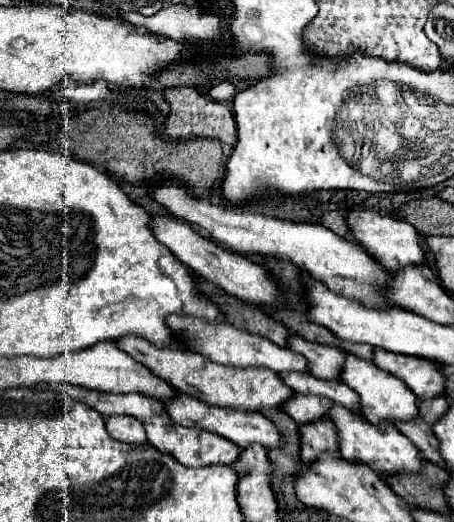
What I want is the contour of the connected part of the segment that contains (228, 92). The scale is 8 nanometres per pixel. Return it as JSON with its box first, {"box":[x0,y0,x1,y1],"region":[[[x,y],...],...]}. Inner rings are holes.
{"box":[208,79,236,101],"region":[[[222,79],[218,83],[214,83],[210,89],[208,89],[208,95],[214,99],[214,101],[232,101],[234,95],[236,95],[236,87],[230,79]]]}

